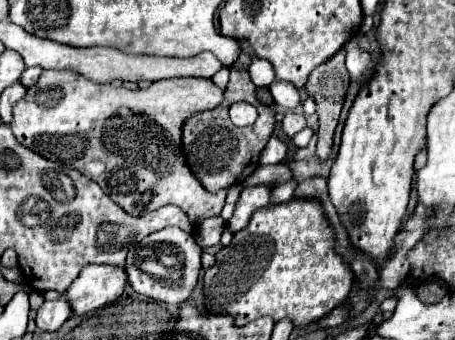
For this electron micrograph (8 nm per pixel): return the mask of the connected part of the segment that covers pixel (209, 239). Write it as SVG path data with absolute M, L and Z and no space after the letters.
M212 216L212 218L206 218L198 230L196 230L196 242L200 248L208 248L208 246L216 246L220 242L220 236L222 236L222 230L224 230L224 220L220 216Z

